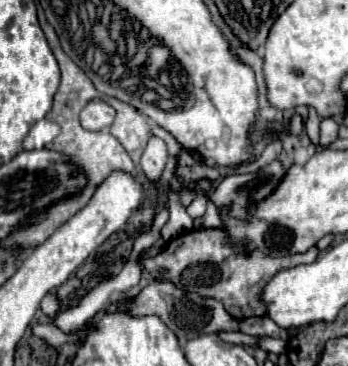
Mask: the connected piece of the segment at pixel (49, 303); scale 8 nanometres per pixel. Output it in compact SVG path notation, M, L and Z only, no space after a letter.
M48 294L48 296L42 300L42 304L40 304L40 306L42 306L42 312L44 312L46 316L50 316L50 318L52 318L52 316L56 316L56 314L60 312L58 300L56 300L52 294Z

